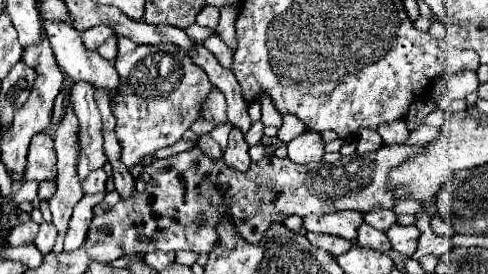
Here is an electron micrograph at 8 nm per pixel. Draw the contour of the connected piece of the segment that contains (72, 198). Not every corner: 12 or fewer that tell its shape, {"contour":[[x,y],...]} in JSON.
{"contour":[[72,104],[54,132],[56,192],[52,224],[66,236],[72,210],[84,196],[76,174],[80,130]]}

